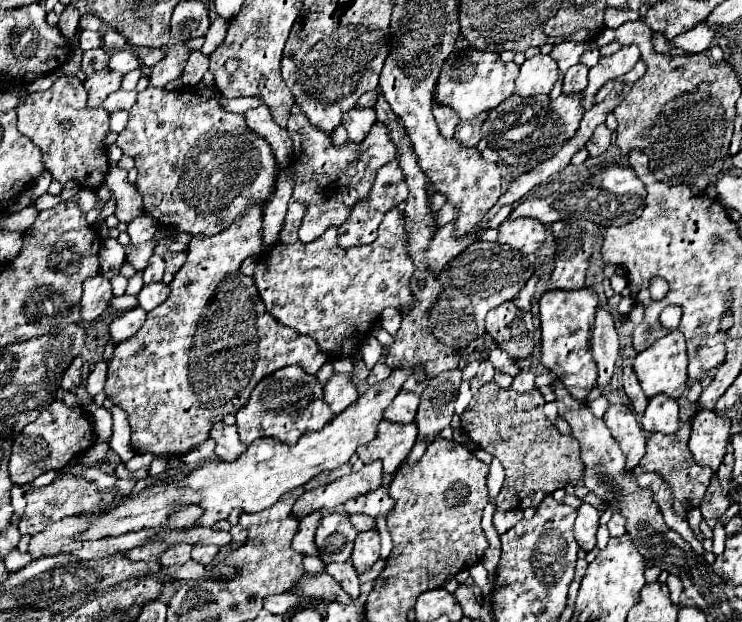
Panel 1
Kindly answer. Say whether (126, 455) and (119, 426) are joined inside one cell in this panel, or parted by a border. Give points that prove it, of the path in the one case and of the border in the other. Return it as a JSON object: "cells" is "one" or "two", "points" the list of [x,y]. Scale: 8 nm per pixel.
{"cells":"one","points":[[125,455]]}

